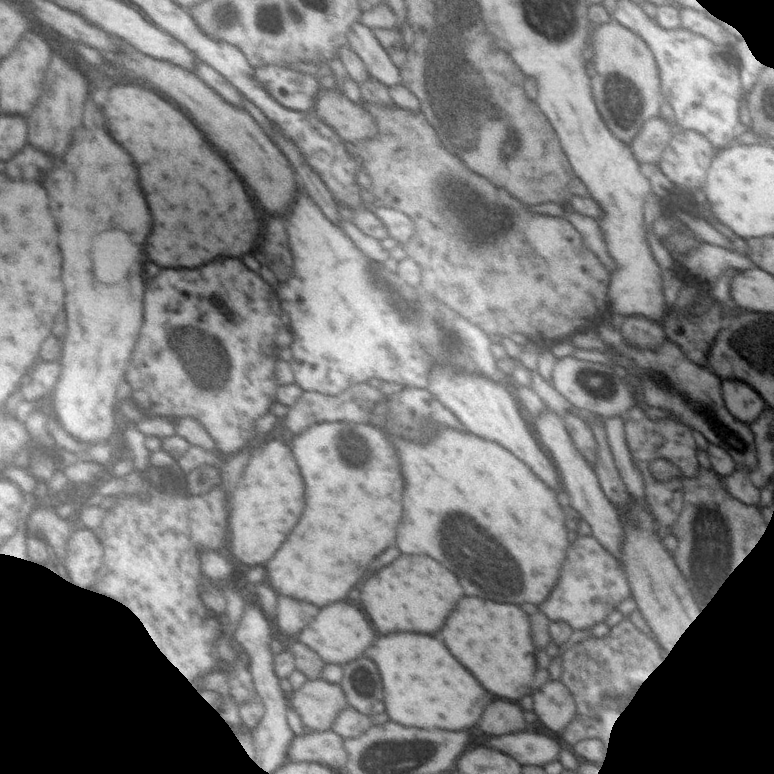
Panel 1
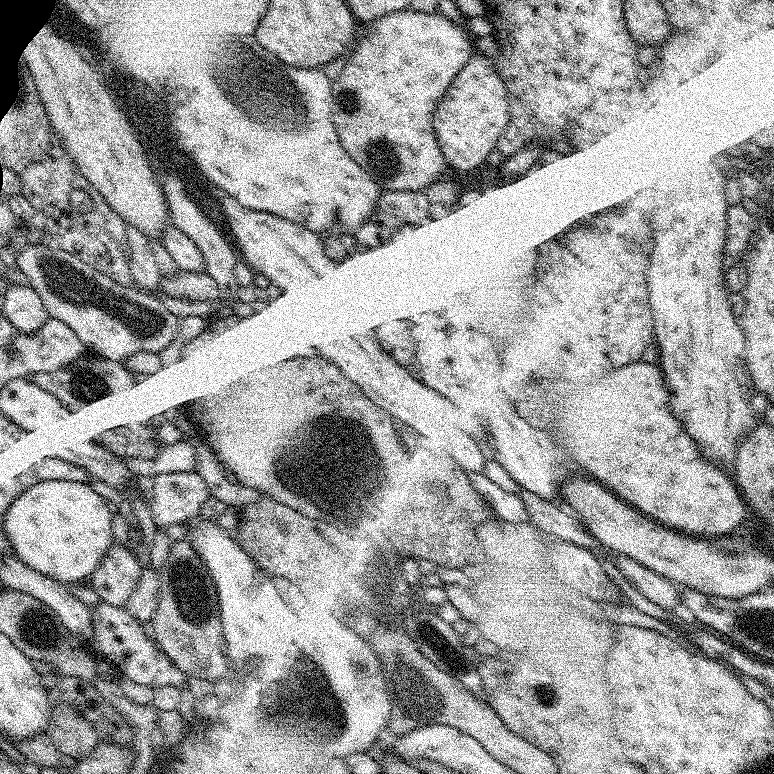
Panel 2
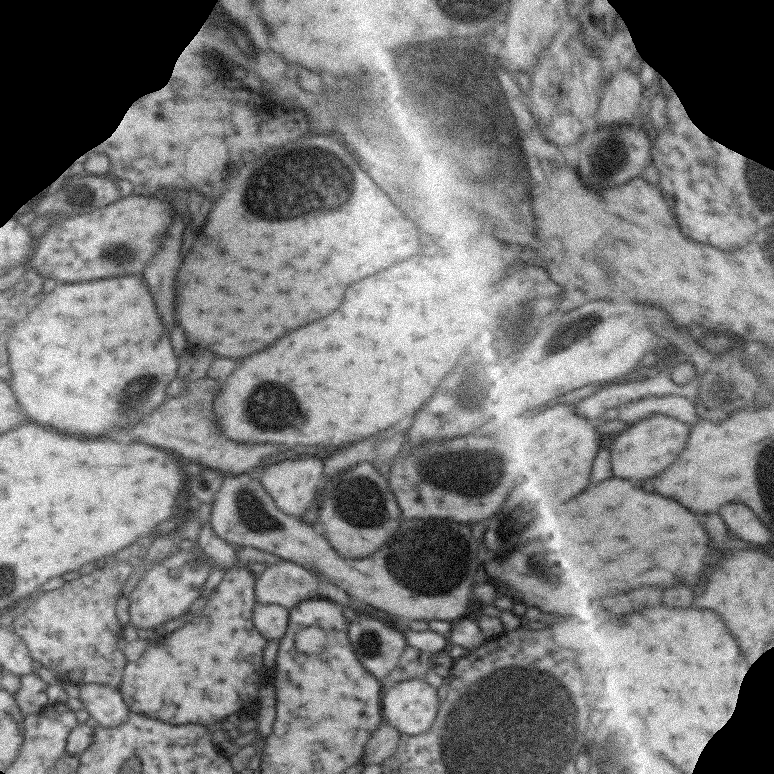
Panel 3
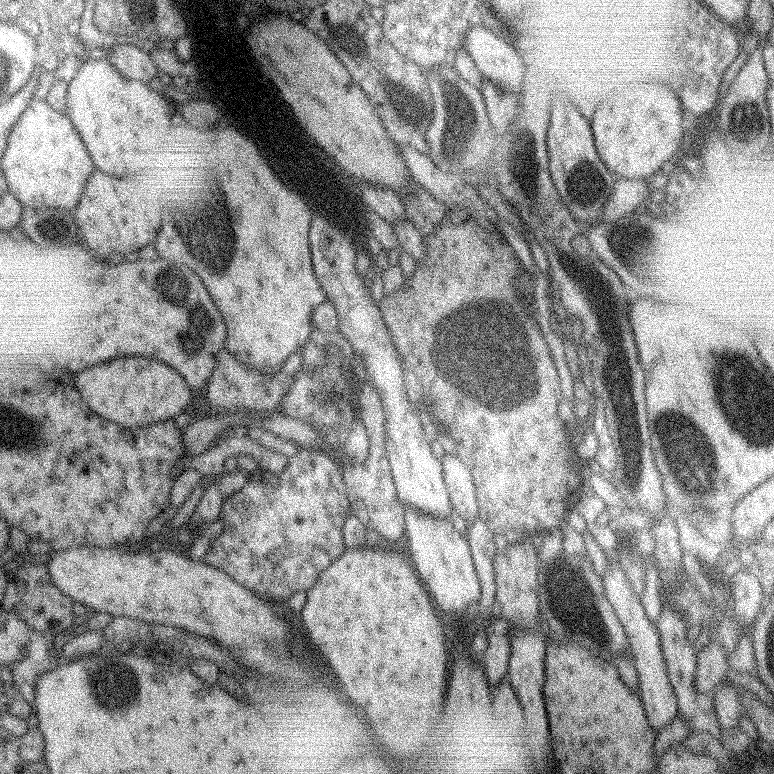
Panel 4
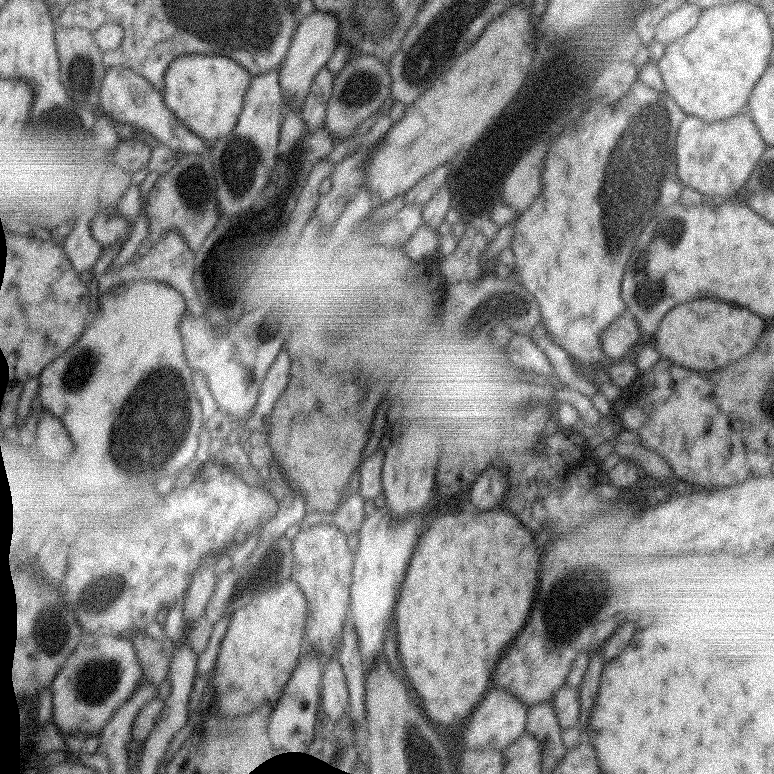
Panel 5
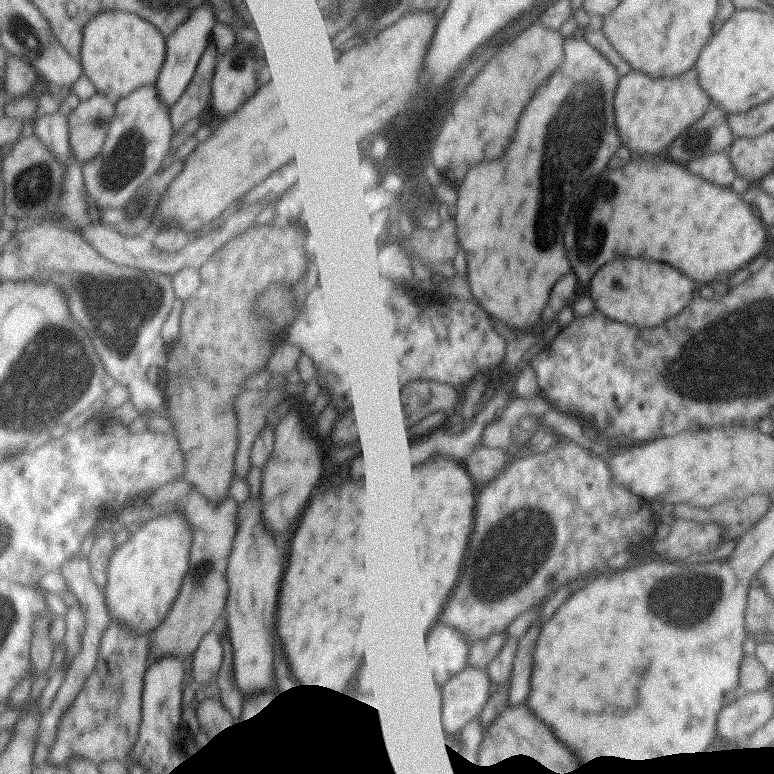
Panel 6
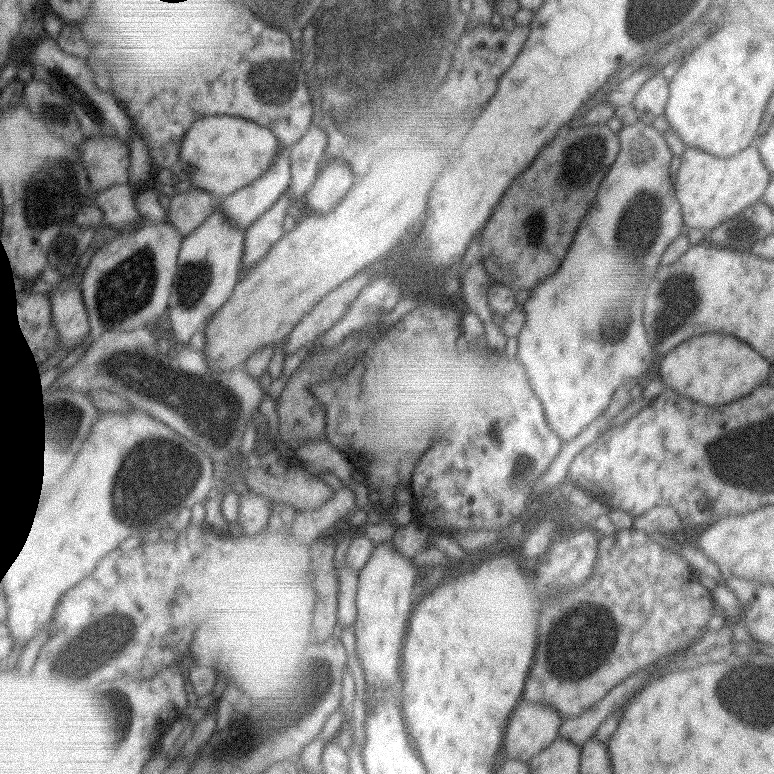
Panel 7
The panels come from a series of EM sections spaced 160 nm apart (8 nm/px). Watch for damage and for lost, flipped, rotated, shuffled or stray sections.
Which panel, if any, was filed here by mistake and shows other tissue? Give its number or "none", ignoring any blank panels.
3

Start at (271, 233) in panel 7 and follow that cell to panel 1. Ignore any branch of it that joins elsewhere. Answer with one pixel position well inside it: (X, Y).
(773, 354)

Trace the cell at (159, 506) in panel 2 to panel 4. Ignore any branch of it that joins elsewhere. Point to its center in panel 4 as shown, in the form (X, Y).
(627, 195)

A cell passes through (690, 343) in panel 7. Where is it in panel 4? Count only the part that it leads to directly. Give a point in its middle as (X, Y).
(136, 391)

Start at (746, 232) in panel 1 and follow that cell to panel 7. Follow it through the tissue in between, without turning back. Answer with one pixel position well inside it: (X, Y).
(228, 154)

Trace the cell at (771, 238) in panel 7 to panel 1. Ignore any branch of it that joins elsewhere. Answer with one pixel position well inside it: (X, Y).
(340, 632)

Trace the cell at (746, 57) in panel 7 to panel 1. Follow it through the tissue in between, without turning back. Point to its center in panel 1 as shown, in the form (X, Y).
(494, 641)

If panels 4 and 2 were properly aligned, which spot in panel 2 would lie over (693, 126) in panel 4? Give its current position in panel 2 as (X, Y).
(49, 577)

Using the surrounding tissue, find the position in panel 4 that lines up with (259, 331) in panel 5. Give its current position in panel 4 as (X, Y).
(573, 374)

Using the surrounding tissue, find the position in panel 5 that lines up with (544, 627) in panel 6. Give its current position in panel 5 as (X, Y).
(621, 669)

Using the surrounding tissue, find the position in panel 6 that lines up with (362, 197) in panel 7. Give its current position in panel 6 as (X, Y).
(261, 108)

